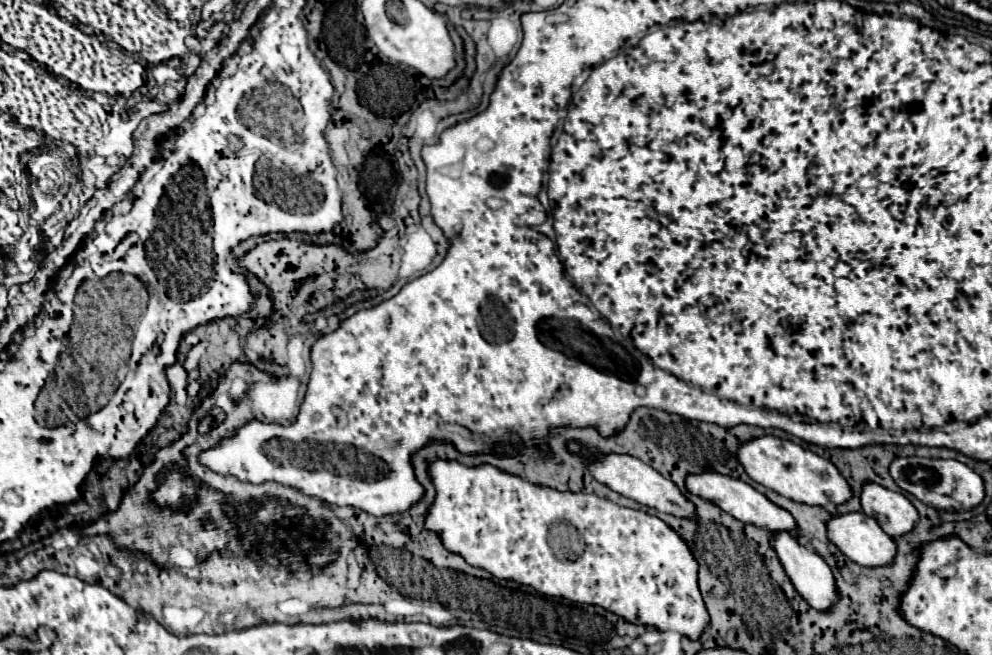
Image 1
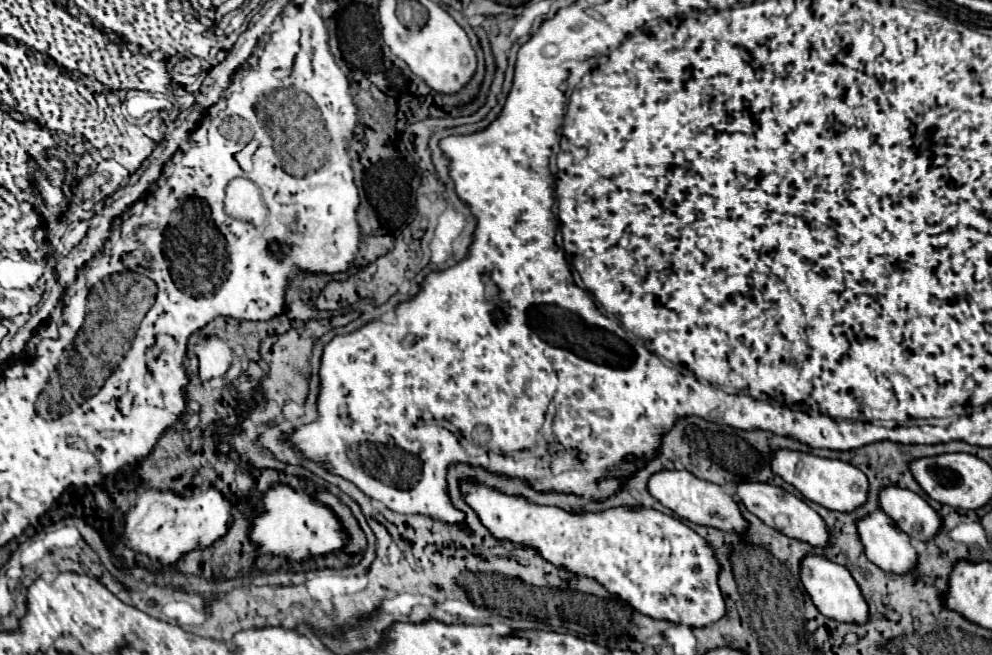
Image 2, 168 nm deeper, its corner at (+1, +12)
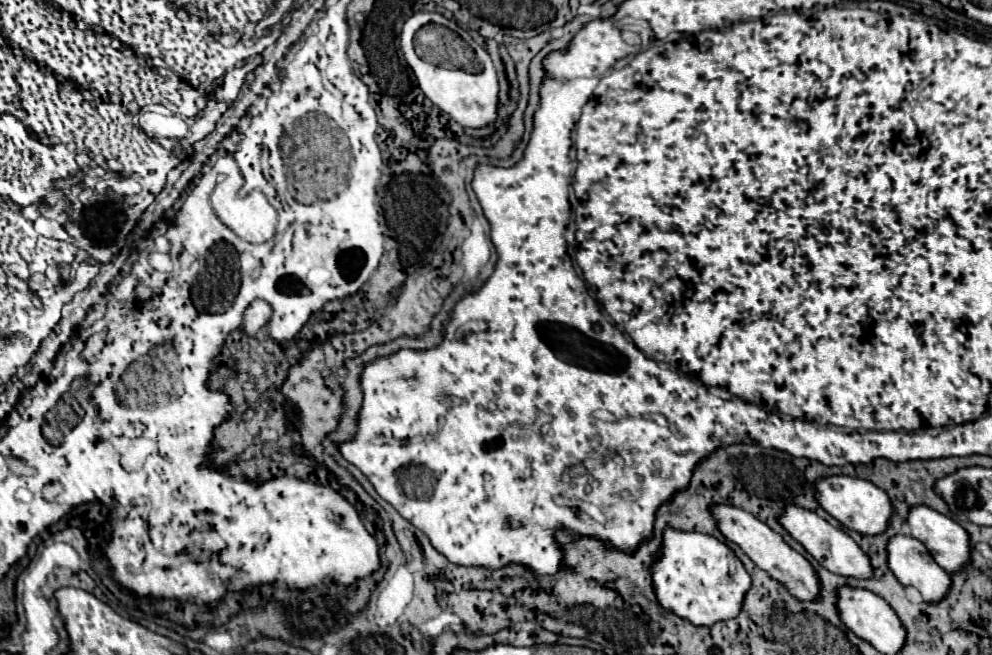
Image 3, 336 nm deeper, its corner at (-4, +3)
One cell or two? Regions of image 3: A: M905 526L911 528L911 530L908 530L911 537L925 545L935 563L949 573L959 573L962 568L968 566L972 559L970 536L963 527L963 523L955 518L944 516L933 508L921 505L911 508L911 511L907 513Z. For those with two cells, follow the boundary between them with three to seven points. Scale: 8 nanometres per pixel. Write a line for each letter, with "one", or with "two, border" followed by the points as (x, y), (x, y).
A: one

